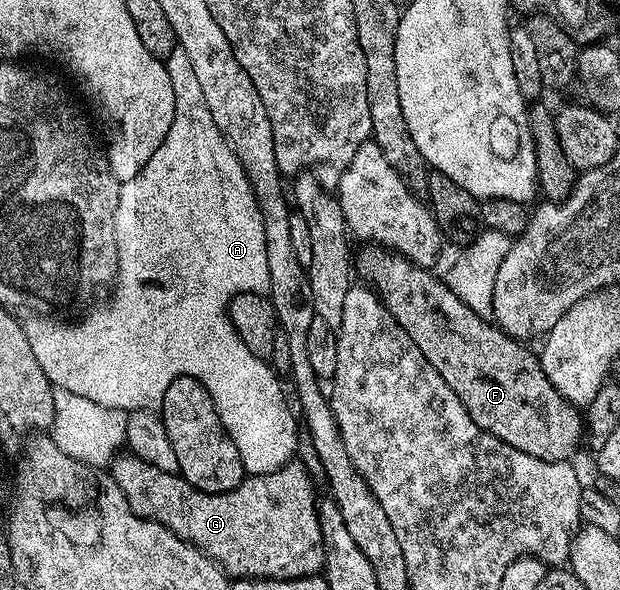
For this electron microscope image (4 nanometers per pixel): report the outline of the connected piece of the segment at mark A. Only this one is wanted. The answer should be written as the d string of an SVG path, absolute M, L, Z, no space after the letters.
M180 48L172 50L169 57L164 59L165 67L167 68L167 76L171 76L171 88L175 92L175 116L171 120L171 128L167 132L167 136L163 140L163 144L159 144L159 148L155 148L155 156L151 156L151 160L147 160L147 164L143 164L143 168L139 172L139 176L135 176L131 180L121 183L121 191L119 192L119 204L115 212L115 236L117 237L117 277L115 285L112 287L113 299L110 300L109 306L97 306L82 322L60 322L60 317L57 316L29 316L24 319L25 335L31 344L31 352L35 356L35 360L39 360L39 368L43 368L43 372L47 376L47 380L54 388L58 390L66 390L74 393L75 396L83 396L86 400L93 400L97 404L105 405L107 408L119 409L123 411L130 410L151 410L154 412L160 411L163 404L163 396L167 392L167 388L175 379L188 376L190 378L198 378L209 390L211 400L215 404L215 408L221 414L221 422L225 425L225 431L231 436L231 440L235 444L235 448L239 448L239 460L243 460L243 468L246 475L254 474L270 474L279 468L283 468L294 457L293 449L297 446L297 426L299 430L299 422L289 411L289 402L285 399L285 394L281 391L282 379L275 373L272 365L266 359L255 356L255 352L251 352L251 348L247 348L247 344L243 344L243 340L239 336L239 332L235 332L235 324L229 319L229 301L240 294L264 294L269 293L269 281L271 280L271 272L267 270L267 236L263 232L263 216L259 212L259 204L257 198L253 195L253 189L249 186L247 176L243 172L243 164L239 164L239 160L231 152L231 148L225 143L225 138L219 132L219 128L215 128L215 120L211 120L211 112L207 112L207 104L203 100L203 92L199 89L199 79L195 76L194 70L191 68L191 59L187 57L187 52L183 52Z

